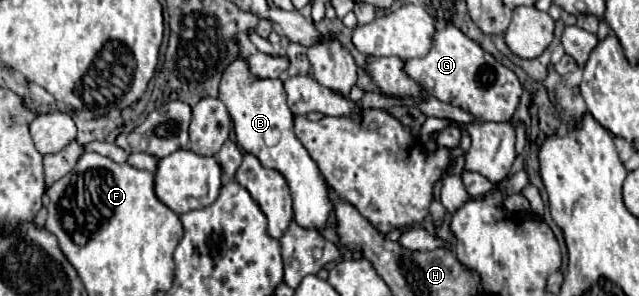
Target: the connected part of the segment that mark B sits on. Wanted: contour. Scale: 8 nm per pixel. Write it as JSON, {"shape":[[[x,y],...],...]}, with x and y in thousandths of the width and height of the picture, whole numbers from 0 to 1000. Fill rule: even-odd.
{"shape":[[[372,196],[354,230],[347,257],[344,338],[360,378],[376,500],[382,500],[382,514],[397,520],[413,568],[429,568],[448,601],[460,676],[460,750],[473,770],[507,777],[523,709],[523,689],[516,676],[516,622],[510,615],[495,547],[485,534],[485,520],[460,453],[460,385],[448,358],[441,270],[407,270],[394,257],[385,196]]]}

